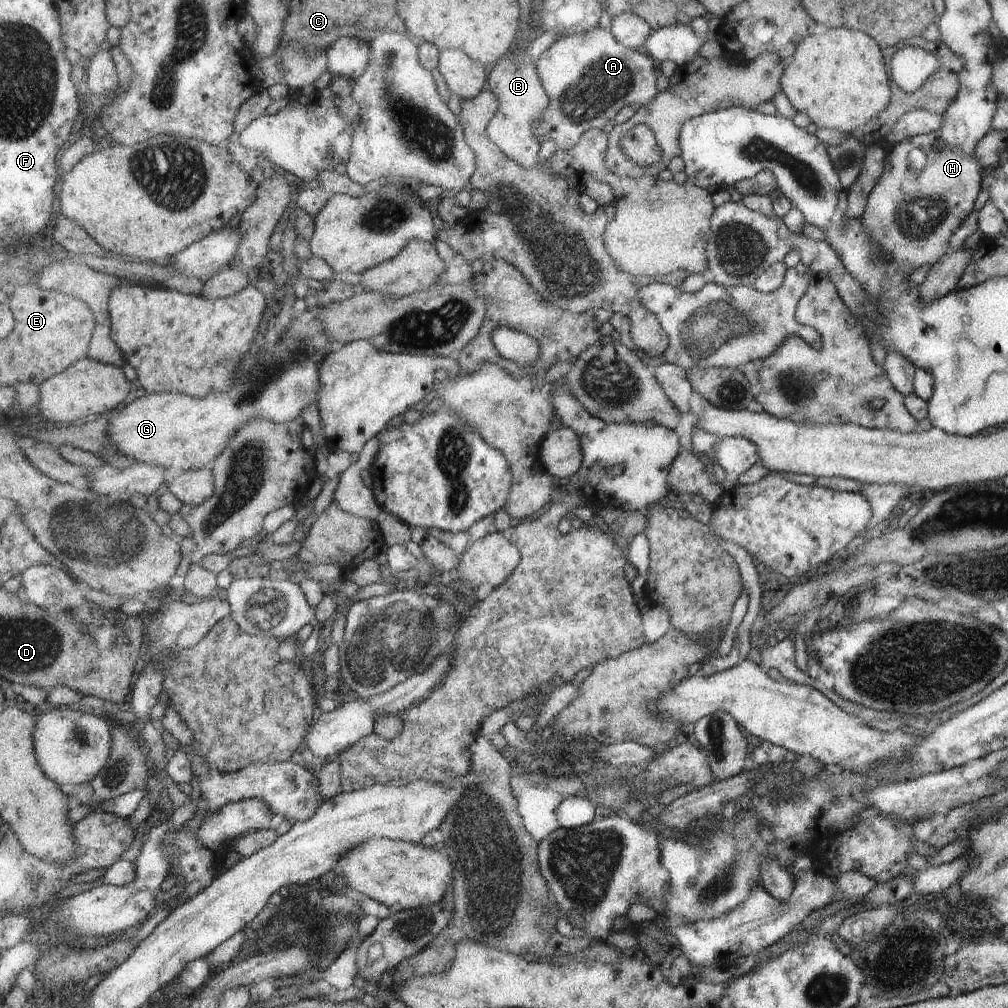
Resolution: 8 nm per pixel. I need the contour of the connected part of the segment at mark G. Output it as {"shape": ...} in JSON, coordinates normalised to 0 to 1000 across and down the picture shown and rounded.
{"shape":[[[312,309],[304,310],[295,317],[290,316],[279,337],[259,345],[255,363],[249,369],[247,377],[241,381],[233,381],[229,389],[209,389],[205,395],[188,395],[180,389],[143,391],[108,412],[106,431],[110,435],[110,440],[126,455],[134,454],[148,462],[161,462],[173,469],[203,464],[207,458],[212,458],[221,450],[231,433],[251,415],[267,415],[273,421],[285,421],[300,413],[301,407],[315,397],[316,365],[322,359],[322,353],[342,342],[326,337],[326,333],[322,331],[322,321],[312,314]]]}

